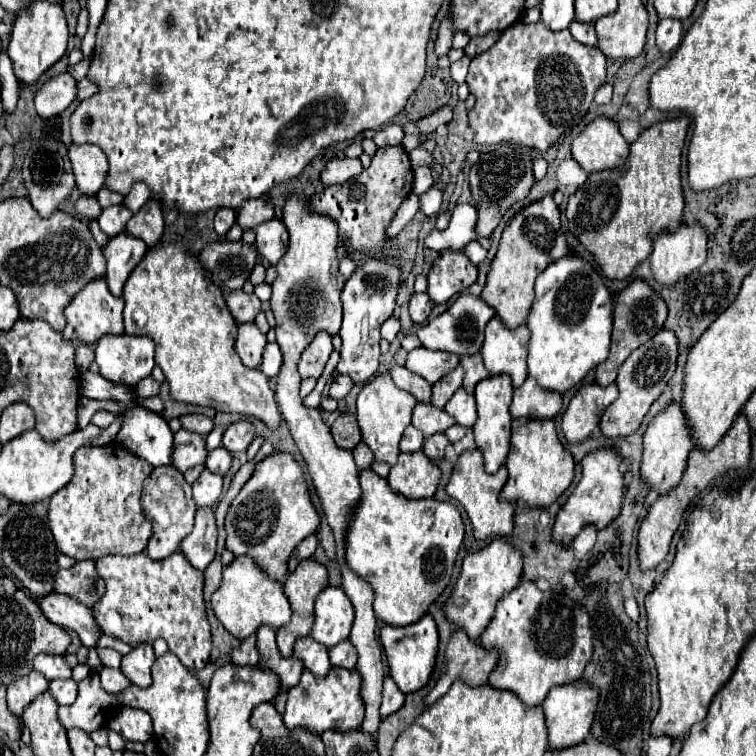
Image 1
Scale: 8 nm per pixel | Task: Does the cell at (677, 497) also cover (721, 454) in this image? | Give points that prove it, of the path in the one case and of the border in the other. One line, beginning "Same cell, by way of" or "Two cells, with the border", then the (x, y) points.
Same cell, by way of (699, 475)

